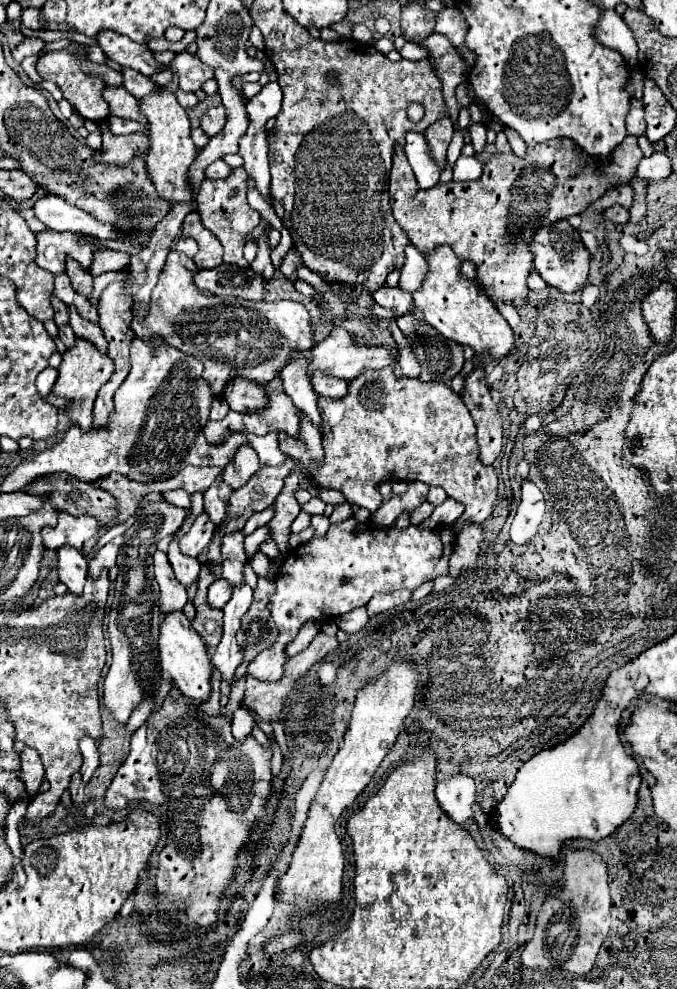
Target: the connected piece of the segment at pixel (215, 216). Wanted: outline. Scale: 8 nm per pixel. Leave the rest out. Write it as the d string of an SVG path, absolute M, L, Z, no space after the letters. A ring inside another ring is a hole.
M235 169L227 179L205 179L199 187L197 193L197 211L201 215L201 221L207 229L213 231L213 235L221 241L223 245L223 261L225 263L235 263L239 267L249 265L243 259L243 247L247 241L247 235L261 223L261 215L249 207L247 203L247 171L245 169Z

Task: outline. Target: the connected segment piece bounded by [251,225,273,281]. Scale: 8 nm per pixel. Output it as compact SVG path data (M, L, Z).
M267 225L265 231L255 239L259 251L257 251L255 261L251 263L251 269L255 273L263 275L263 279L267 279L267 281L273 279L273 263L271 263L271 249L269 249L269 231L271 231L271 225Z

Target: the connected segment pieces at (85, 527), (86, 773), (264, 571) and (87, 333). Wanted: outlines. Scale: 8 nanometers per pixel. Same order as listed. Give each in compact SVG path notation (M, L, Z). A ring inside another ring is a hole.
M67 517L63 523L63 535L67 533L67 545L75 547L77 551L83 549L83 543L97 535L99 521L95 517Z
M83 737L83 741L79 743L81 747L81 753L83 753L83 765L81 765L81 777L83 777L83 783L87 785L89 779L93 777L95 769L99 767L99 751L93 743L91 737Z
M261 551L255 555L255 559L251 559L251 567L253 567L253 571L255 571L259 577L265 577L265 579L273 581L273 573L271 573L269 565L271 565L271 561L269 561Z
M69 307L69 311L71 311L69 325L75 331L75 337L93 343L97 347L97 351L105 355L107 353L107 341L103 337L103 331L99 331L99 325L97 323L91 323L91 321L85 321L83 317L79 317L79 313L73 307Z

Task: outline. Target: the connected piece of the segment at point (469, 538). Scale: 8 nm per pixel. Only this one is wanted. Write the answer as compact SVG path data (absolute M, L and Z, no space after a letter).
M463 521L461 529L457 533L457 545L455 545L455 555L451 555L451 571L453 577L457 577L463 569L471 569L477 559L481 557L481 543L483 543L483 527L481 523L473 521Z

